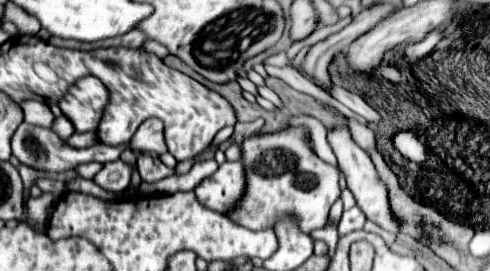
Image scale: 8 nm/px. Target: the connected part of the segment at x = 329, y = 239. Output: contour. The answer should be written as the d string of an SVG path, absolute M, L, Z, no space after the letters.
M334 223L334 225L324 225L322 229L314 231L312 237L326 241L326 243L330 245L330 251L334 251L334 245L336 245L336 241L338 241L338 225L336 225L336 223Z

